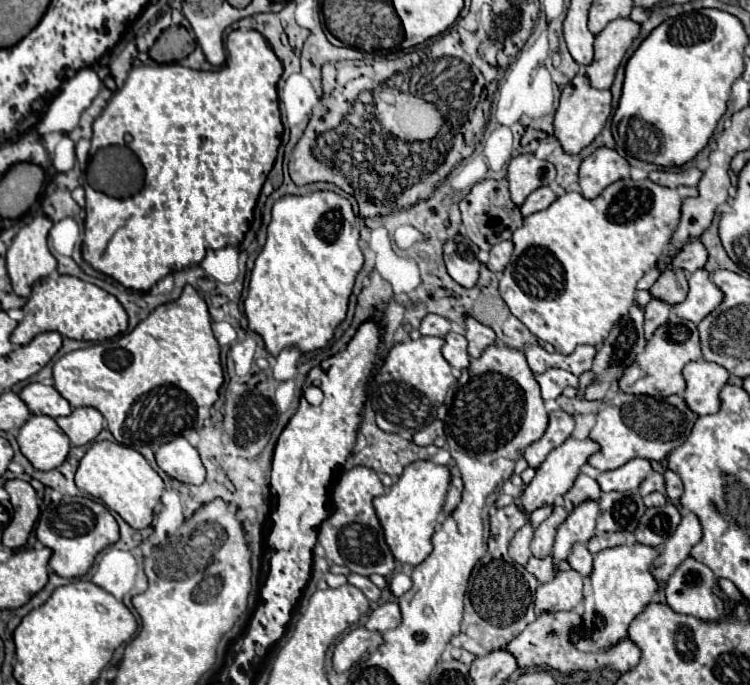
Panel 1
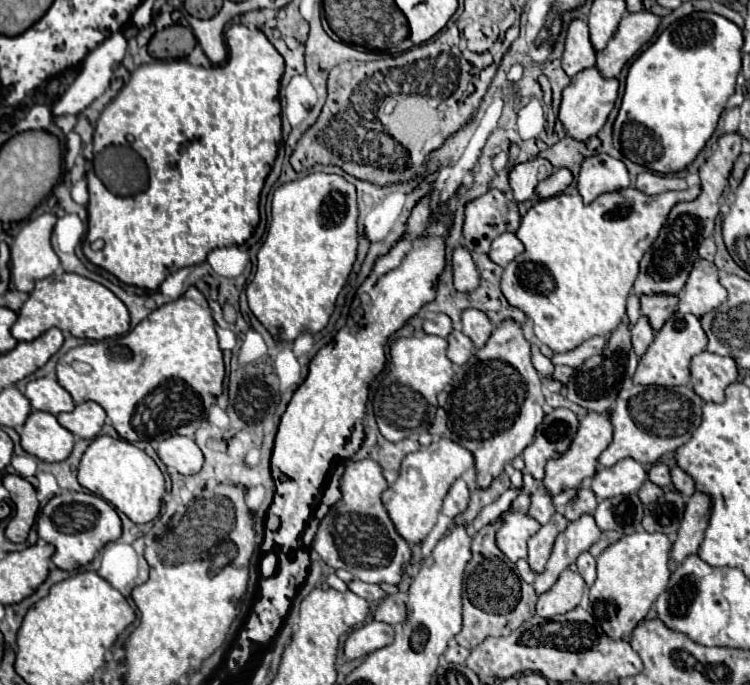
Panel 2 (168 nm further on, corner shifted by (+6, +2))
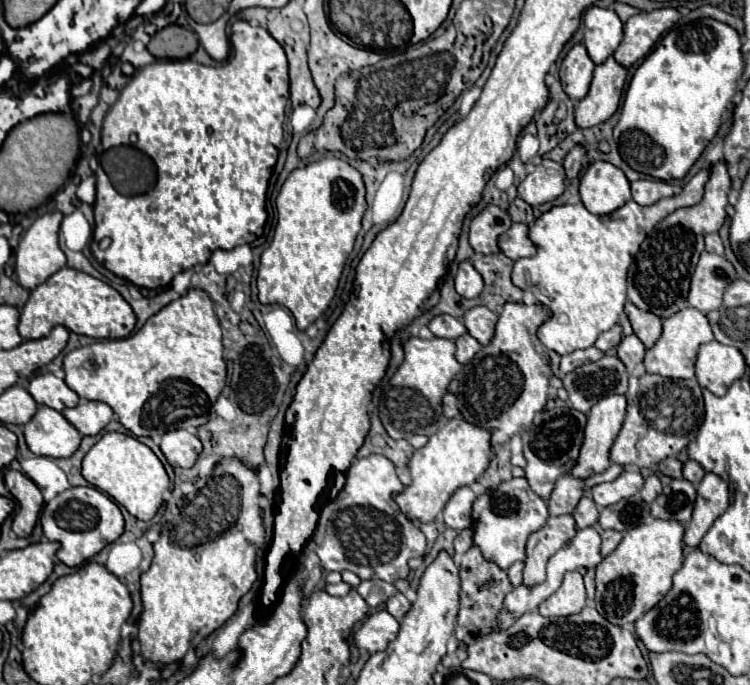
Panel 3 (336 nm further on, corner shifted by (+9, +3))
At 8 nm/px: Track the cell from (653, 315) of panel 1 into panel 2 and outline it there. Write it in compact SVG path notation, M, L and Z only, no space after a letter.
M644 316L634 324L634 328L630 330L630 336L632 336L632 346L634 346L636 354L638 354L638 358L642 358L646 348L654 340L654 330L652 330L652 326L648 324L648 320Z

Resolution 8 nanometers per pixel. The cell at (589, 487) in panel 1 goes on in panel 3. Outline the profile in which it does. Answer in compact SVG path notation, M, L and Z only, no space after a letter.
M581 497L581 501L577 503L575 511L571 513L577 527L587 527L587 525L597 525L597 515L599 515L599 509L595 505L595 501L591 497Z

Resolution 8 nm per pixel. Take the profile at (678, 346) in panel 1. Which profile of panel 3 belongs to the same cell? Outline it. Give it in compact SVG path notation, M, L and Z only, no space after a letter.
M693 307L681 309L679 313L667 317L663 321L663 335L645 353L645 359L643 359L645 371L647 373L657 373L657 375L667 377L667 379L691 379L697 349L699 349L699 345L709 343L709 341L713 341L713 333L711 333L707 317Z

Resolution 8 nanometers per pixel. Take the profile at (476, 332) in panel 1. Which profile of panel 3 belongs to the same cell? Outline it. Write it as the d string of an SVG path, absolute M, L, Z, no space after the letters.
M473 307L463 315L463 325L467 327L467 333L475 337L481 345L487 345L491 341L495 323L497 323L497 315L487 307Z

